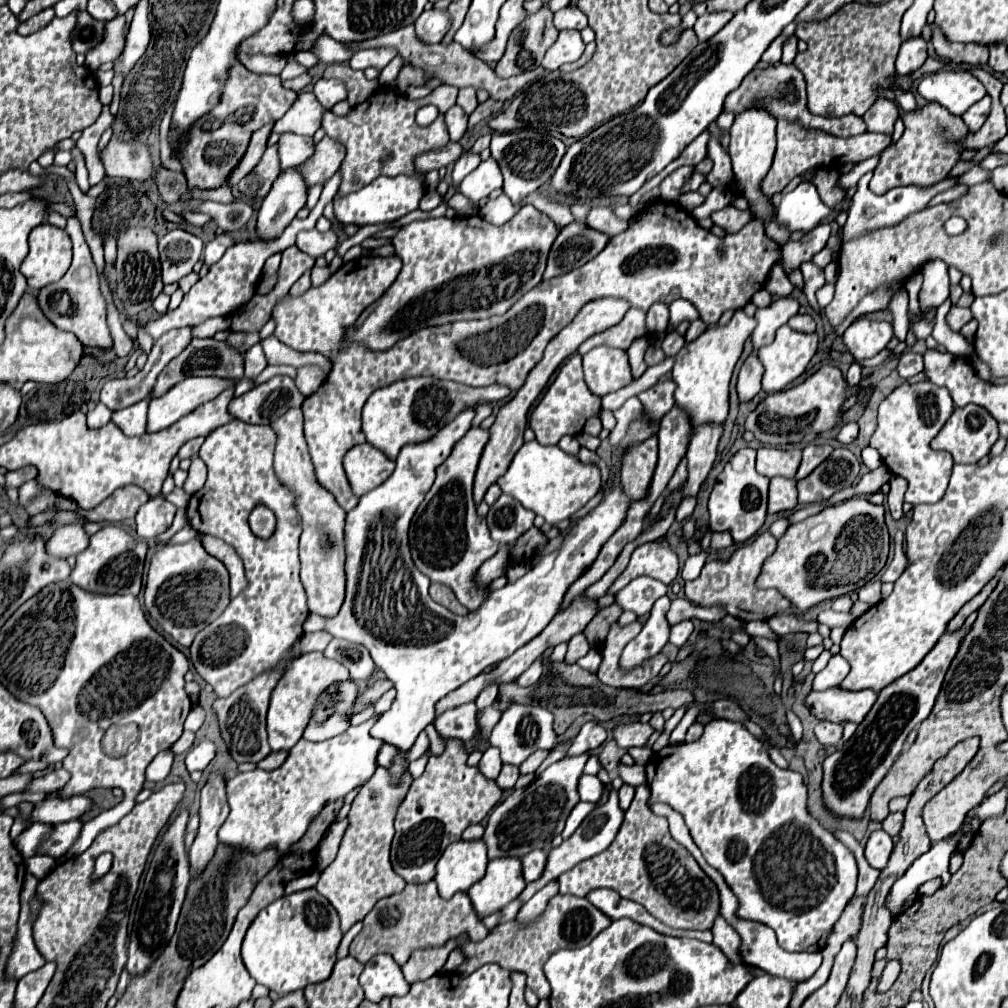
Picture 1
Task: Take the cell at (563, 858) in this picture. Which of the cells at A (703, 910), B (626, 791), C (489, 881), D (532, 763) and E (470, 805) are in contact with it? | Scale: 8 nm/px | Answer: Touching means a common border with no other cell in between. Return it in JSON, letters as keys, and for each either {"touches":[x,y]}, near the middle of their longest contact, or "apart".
{"A":{"touches":[597,853]},"B":{"touches":[620,806]},"C":{"touches":[521,891]},"D":"apart","E":"apart"}

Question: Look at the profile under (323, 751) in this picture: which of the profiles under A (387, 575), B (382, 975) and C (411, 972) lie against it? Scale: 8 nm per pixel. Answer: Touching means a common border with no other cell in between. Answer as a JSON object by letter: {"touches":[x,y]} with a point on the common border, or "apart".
{"A":{"touches":[373,735]},"B":"apart","C":"apart"}

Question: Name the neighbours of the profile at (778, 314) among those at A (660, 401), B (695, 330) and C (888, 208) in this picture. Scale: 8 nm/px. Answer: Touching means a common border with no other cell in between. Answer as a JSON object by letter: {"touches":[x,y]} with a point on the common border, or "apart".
{"A":"apart","B":"apart","C":"apart"}

